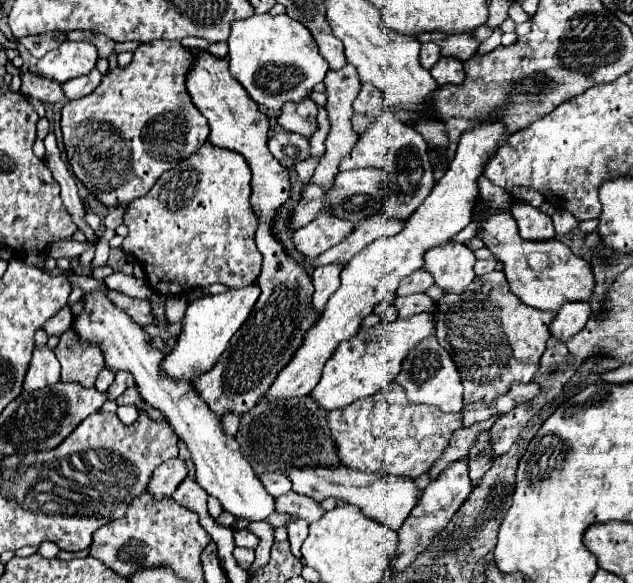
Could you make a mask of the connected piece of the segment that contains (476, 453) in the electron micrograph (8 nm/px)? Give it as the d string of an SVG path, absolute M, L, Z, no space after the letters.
M482 433L480 439L476 441L476 445L470 449L468 453L468 461L470 461L470 477L472 483L478 485L480 477L490 469L492 465L492 451L488 449L488 441L490 441L490 433Z

